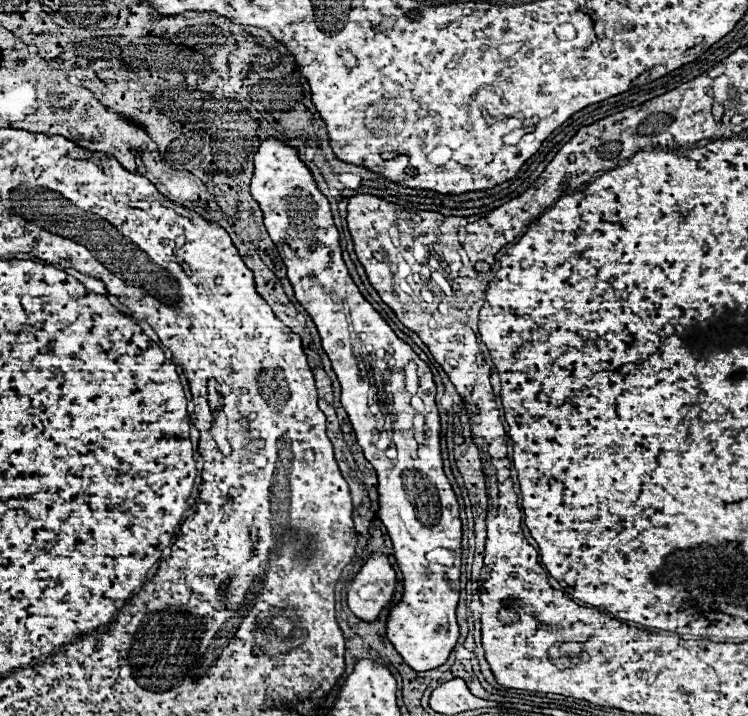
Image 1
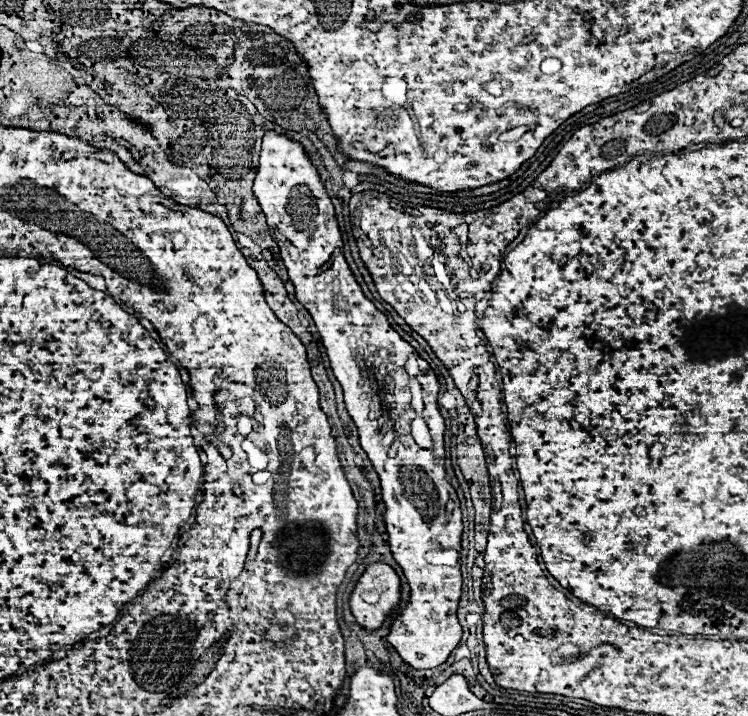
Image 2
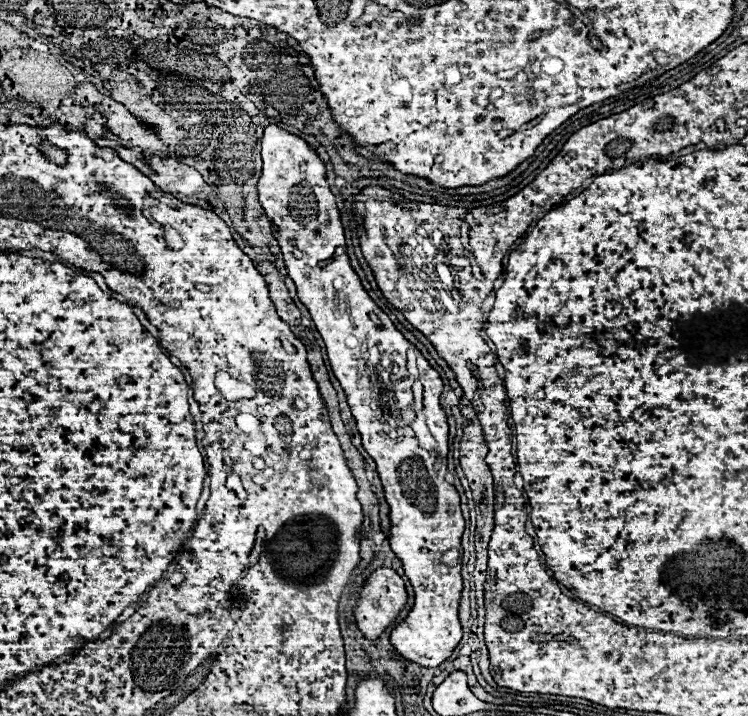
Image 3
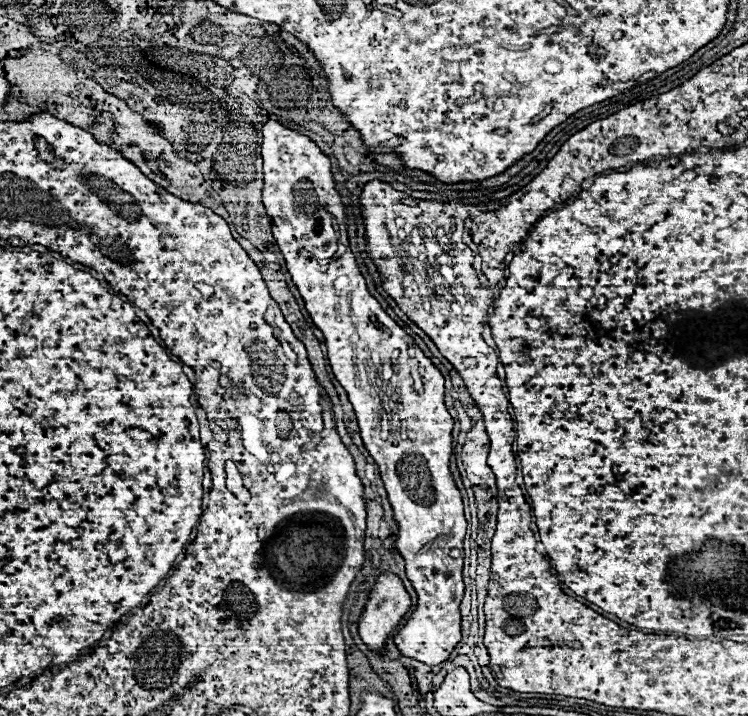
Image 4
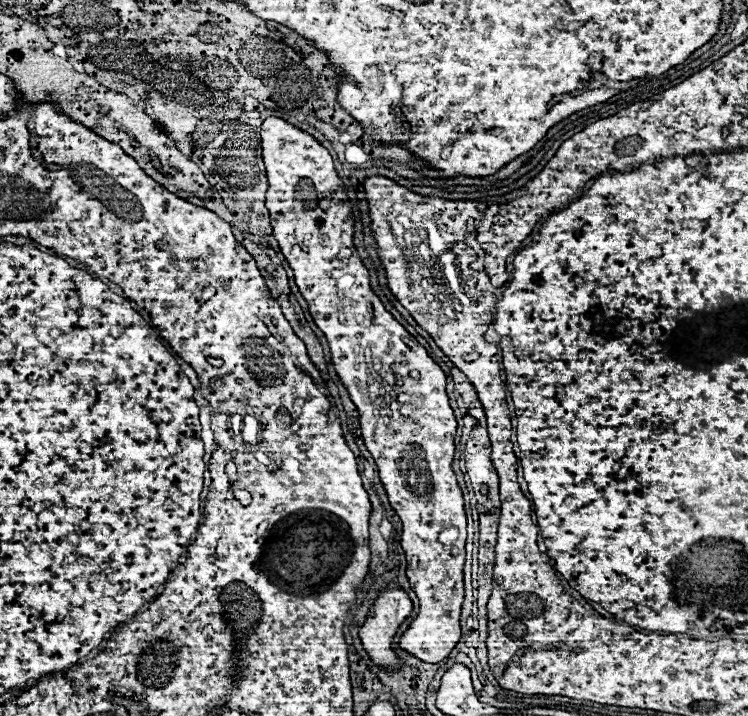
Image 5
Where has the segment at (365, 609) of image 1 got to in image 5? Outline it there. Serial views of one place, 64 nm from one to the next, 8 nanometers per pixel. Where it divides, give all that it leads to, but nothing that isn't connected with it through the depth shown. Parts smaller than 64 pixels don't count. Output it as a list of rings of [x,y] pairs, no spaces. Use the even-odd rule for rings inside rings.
[[[390,582],[388,586],[384,586],[378,594],[378,598],[374,600],[374,604],[370,606],[368,610],[368,616],[364,620],[364,624],[360,626],[360,638],[362,638],[362,644],[366,648],[366,652],[370,654],[372,662],[378,664],[378,666],[386,666],[386,668],[398,668],[400,666],[400,660],[396,658],[394,650],[390,648],[392,644],[392,638],[396,634],[396,630],[400,628],[400,624],[406,620],[406,616],[410,616],[412,612],[412,602],[408,598],[408,594],[396,586],[394,582]]]

